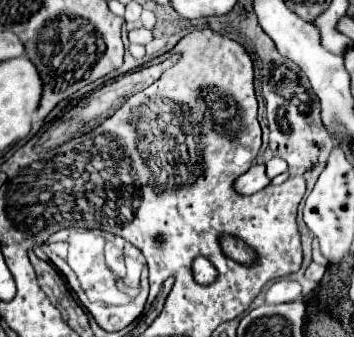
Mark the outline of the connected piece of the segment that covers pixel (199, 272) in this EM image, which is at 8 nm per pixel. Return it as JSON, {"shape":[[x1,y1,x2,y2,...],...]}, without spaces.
{"shape":[[197,257,197,259,193,261,193,277,195,277,197,283,209,285,209,283,213,283,215,275,217,275,217,271,213,269,213,265,211,265,207,259]]}

